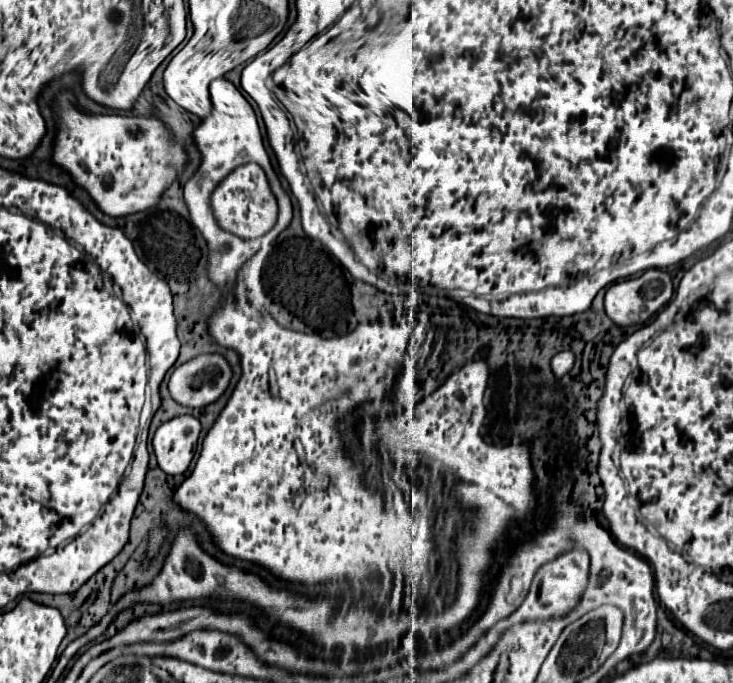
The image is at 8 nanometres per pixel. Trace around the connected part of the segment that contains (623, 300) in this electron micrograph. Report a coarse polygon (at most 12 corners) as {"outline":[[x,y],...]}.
{"outline":[[648,269],[610,285],[606,315],[646,323],[670,301],[670,275]]}

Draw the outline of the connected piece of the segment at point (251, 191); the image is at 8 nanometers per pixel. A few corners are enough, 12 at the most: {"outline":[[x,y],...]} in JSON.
{"outline":[[244,163],[210,195],[218,225],[240,237],[278,217],[264,171]]}

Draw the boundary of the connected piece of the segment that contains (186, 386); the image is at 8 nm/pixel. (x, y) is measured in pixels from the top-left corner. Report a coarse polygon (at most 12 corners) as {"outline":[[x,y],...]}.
{"outline":[[198,355],[174,369],[168,391],[196,409],[226,391],[222,355]]}

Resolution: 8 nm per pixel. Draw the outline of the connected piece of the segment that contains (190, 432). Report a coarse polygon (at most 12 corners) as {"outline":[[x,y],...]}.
{"outline":[[180,415],[154,435],[158,467],[182,475],[196,451],[200,421]]}

